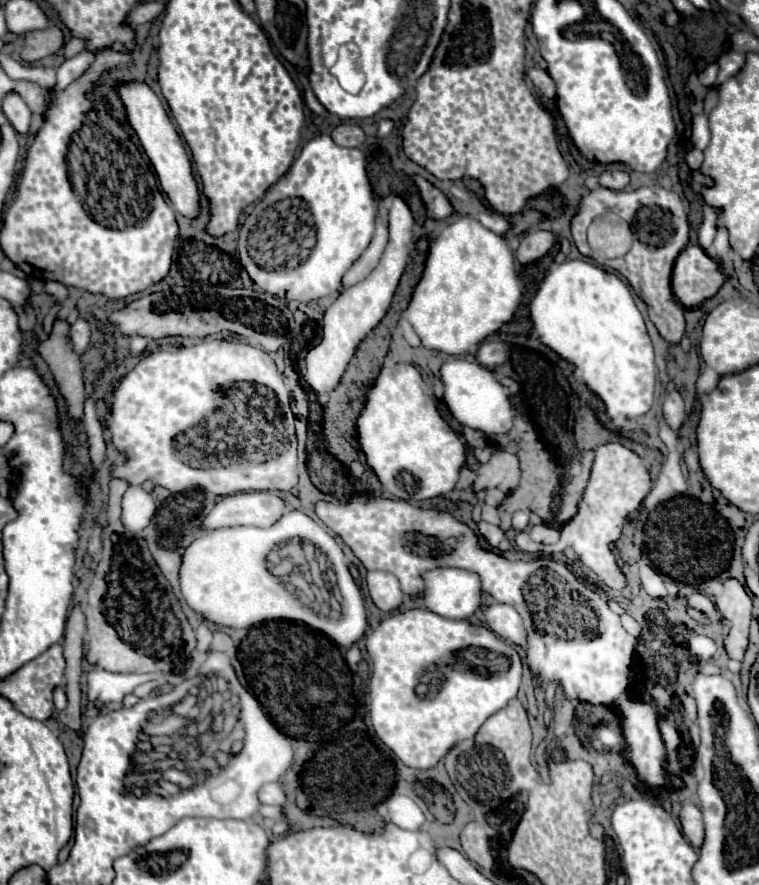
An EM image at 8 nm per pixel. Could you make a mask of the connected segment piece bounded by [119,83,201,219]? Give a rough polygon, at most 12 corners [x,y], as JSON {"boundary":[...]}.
{"boundary":[[145,83],[119,93],[173,209],[197,219],[191,157]]}

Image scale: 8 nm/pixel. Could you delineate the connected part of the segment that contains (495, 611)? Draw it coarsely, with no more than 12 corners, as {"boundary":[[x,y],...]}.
{"boundary":[[485,607],[493,633],[527,647],[523,621],[515,607]]}

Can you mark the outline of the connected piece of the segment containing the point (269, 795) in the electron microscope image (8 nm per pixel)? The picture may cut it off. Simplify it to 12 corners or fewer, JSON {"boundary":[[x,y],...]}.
{"boundary":[[269,783],[259,791],[263,803],[287,801],[283,783]]}

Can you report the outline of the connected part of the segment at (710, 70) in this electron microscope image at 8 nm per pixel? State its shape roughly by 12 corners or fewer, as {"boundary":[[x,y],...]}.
{"boundary":[[718,60],[709,64],[699,74],[705,87],[714,84],[717,78]]}

